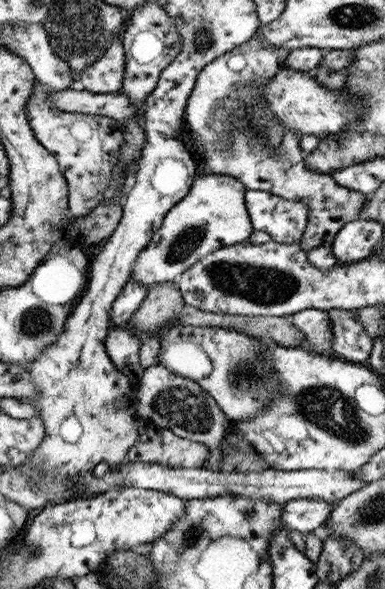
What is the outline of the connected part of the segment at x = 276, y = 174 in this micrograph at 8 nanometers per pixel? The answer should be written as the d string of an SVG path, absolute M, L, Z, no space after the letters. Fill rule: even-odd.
M258 29L245 44L218 56L199 72L197 82L189 95L184 120L193 134L197 134L205 150L198 160L201 171L233 176L245 185L246 190L263 190L307 205L309 222L299 246L303 252L309 253L319 246L331 245L345 224L360 219L359 214L363 211L368 196L337 184L331 174L323 174L318 170L307 168L306 155L300 148L298 135L295 135L297 132L283 128L280 120L266 108L266 98L262 96L262 88L277 74L280 64L285 62L285 54L283 50L264 43L260 39ZM239 54L245 60L245 67L241 68L242 71L235 72L227 67L227 62L229 58Z

